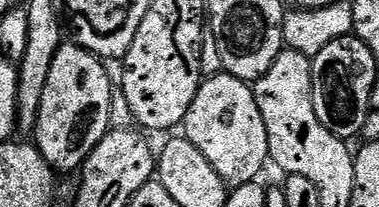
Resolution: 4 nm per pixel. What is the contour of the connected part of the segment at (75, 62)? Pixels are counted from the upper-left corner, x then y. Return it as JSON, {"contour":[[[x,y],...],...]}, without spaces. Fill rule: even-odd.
{"contour":[[[65,42],[53,58],[49,82],[41,94],[41,110],[35,123],[33,143],[56,173],[82,169],[87,155],[99,145],[111,128],[110,94],[113,89],[108,65],[76,44]]]}

